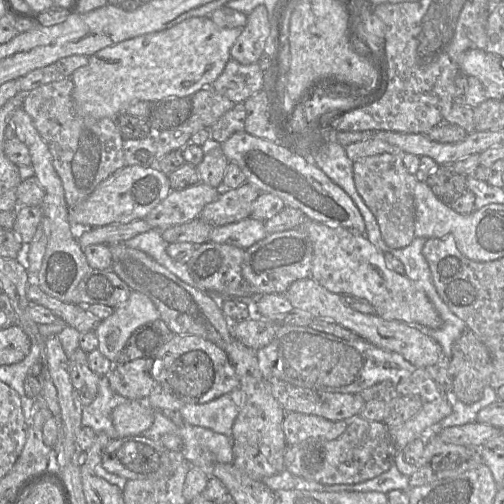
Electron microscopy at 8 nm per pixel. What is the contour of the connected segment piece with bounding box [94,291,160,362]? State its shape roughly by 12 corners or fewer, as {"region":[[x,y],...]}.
{"region":[[131,291],[95,329],[97,350],[114,362],[131,334],[160,318],[154,303]]}

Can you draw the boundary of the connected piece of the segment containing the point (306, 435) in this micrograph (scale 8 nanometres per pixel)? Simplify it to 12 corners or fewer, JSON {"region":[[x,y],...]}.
{"region":[[287,412],[288,446],[307,439],[334,440],[348,421]]}

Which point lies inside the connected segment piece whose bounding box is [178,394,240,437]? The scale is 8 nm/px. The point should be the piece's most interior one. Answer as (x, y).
(219, 415)

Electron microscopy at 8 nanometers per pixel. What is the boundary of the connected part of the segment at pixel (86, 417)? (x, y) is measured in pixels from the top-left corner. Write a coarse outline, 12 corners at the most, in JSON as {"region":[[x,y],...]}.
{"region":[[102,376],[96,398],[83,407],[82,426],[119,438],[111,414],[131,400]]}

